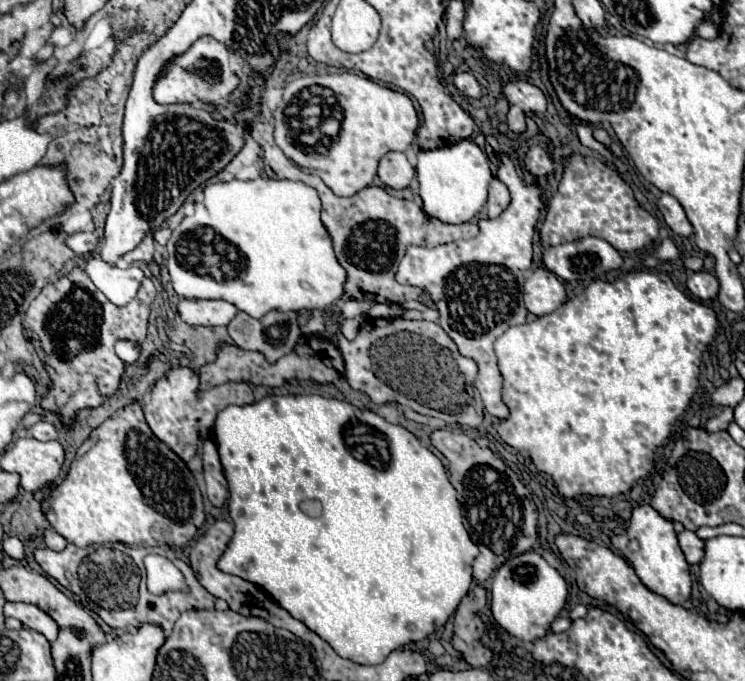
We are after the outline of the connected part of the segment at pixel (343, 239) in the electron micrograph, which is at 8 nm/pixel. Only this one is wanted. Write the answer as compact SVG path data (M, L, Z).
M254 122L250 126L250 136L262 146L264 150L264 170L268 178L286 178L286 180L298 180L308 186L312 186L320 200L322 200L322 222L332 234L334 252L340 260L340 264L348 272L348 284L344 292L344 300L376 300L376 302L404 302L404 300L416 300L422 292L420 288L402 286L394 280L396 268L400 258L404 256L406 244L416 246L436 246L458 238L472 238L476 236L478 228L472 222L466 224L444 224L438 218L430 218L420 204L410 200L400 200L390 196L384 188L368 186L362 192L354 194L352 198L340 198L336 196L318 176L304 174L298 166L294 166L286 156L276 148L272 126L264 122Z

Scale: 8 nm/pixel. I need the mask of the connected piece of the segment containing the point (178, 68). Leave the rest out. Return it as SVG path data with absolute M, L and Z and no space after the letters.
M204 36L192 44L192 48L184 56L176 56L172 64L168 64L164 76L156 82L154 88L154 100L158 104L176 104L176 102L192 102L192 104L216 104L218 108L224 108L228 104L228 94L236 88L238 78L228 70L226 66L228 50L212 40L210 36Z

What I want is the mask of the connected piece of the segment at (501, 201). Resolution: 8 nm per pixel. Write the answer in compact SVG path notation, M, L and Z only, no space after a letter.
M494 178L488 190L488 216L498 218L508 208L508 204L510 204L508 188L498 178Z

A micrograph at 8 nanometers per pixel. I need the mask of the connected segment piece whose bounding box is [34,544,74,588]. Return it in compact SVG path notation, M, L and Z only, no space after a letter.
M68 544L62 552L40 548L34 552L34 556L48 576L56 578L64 588L70 588L70 580L66 578L66 572L74 568L74 544Z

